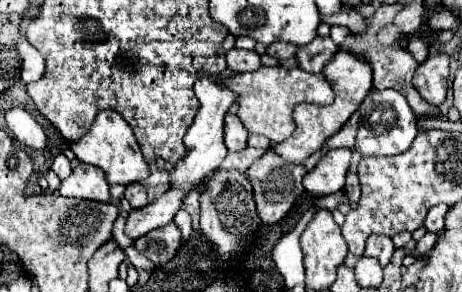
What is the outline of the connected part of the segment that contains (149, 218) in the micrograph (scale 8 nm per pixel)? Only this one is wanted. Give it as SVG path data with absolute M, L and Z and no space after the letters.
M226 70L226 72L220 74L218 82L210 80L210 78L198 78L196 80L194 92L196 92L196 96L200 100L200 110L198 110L198 116L196 116L194 124L188 128L186 136L184 136L186 154L184 154L184 158L178 164L174 164L170 168L170 184L168 184L166 192L162 192L156 198L156 202L146 204L140 210L130 210L130 214L126 218L126 234L132 238L132 242L136 242L140 236L144 236L146 232L150 232L154 228L160 228L160 226L172 222L174 214L182 208L182 202L188 196L188 192L192 190L192 186L198 184L204 176L212 174L222 164L222 160L226 158L228 150L224 146L224 132L222 132L222 128L224 128L224 116L226 116L228 108L236 102L236 98L234 98L234 94L230 90L222 88L222 80L226 80L230 76L234 76L234 74L230 70Z

